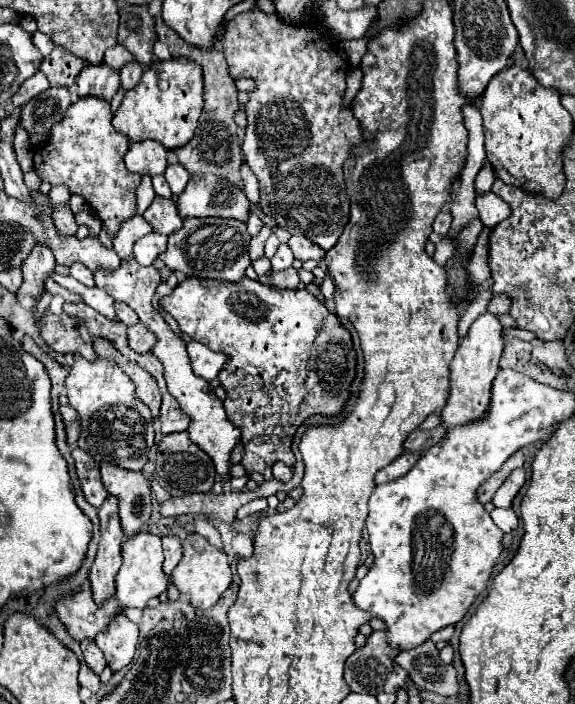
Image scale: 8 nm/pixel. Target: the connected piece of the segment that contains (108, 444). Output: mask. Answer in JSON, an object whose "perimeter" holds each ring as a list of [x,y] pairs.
{"perimeter":[[[76,354],[72,370],[66,378],[66,396],[68,396],[68,404],[78,412],[82,426],[78,448],[86,450],[96,462],[112,462],[124,470],[134,470],[134,472],[140,472],[144,468],[144,464],[148,462],[148,452],[154,446],[152,416],[148,414],[144,402],[136,398],[136,388],[132,386],[132,380],[112,360],[96,358],[94,362],[88,362],[80,358],[80,354]]]}

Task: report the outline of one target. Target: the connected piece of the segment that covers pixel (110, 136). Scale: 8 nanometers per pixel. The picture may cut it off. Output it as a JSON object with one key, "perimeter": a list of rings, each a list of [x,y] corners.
{"perimeter":[[[80,98],[50,130],[46,144],[34,150],[33,168],[42,182],[52,186],[62,184],[70,194],[82,196],[96,210],[108,236],[114,238],[120,224],[136,214],[136,188],[140,176],[124,166],[128,148],[128,138],[112,126],[110,104],[100,102],[100,98]]]}

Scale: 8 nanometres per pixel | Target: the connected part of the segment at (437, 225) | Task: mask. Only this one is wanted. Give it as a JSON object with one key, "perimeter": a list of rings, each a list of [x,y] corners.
{"perimeter":[[[442,210],[434,220],[434,232],[446,236],[450,230],[450,222],[452,222],[452,214],[448,214],[448,210]]]}

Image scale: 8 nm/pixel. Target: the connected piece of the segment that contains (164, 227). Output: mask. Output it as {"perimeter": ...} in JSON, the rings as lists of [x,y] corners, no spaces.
{"perimeter":[[[156,196],[154,202],[148,206],[148,210],[144,212],[144,218],[160,234],[172,234],[172,232],[180,230],[180,226],[182,226],[182,218],[176,210],[176,204],[172,200],[166,200],[160,196]]]}

